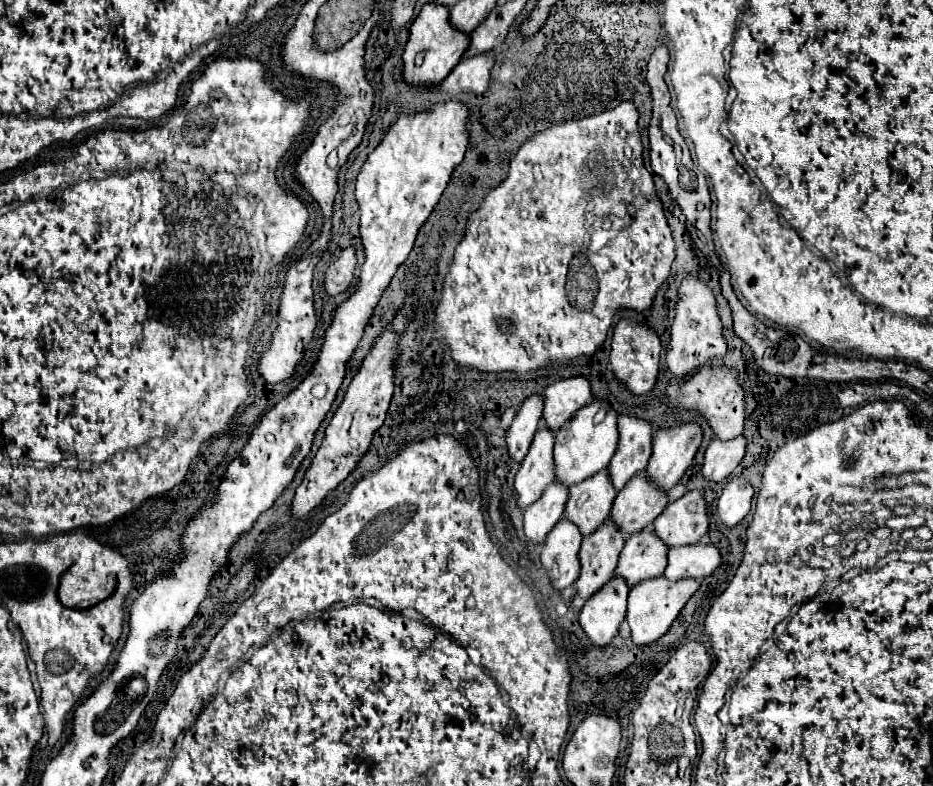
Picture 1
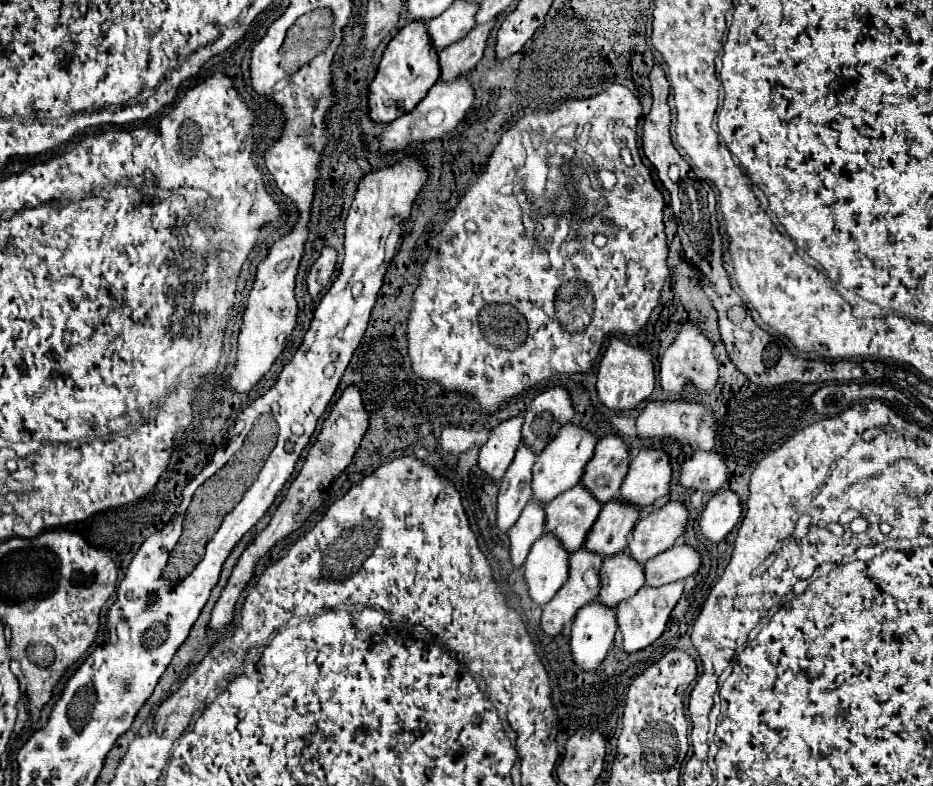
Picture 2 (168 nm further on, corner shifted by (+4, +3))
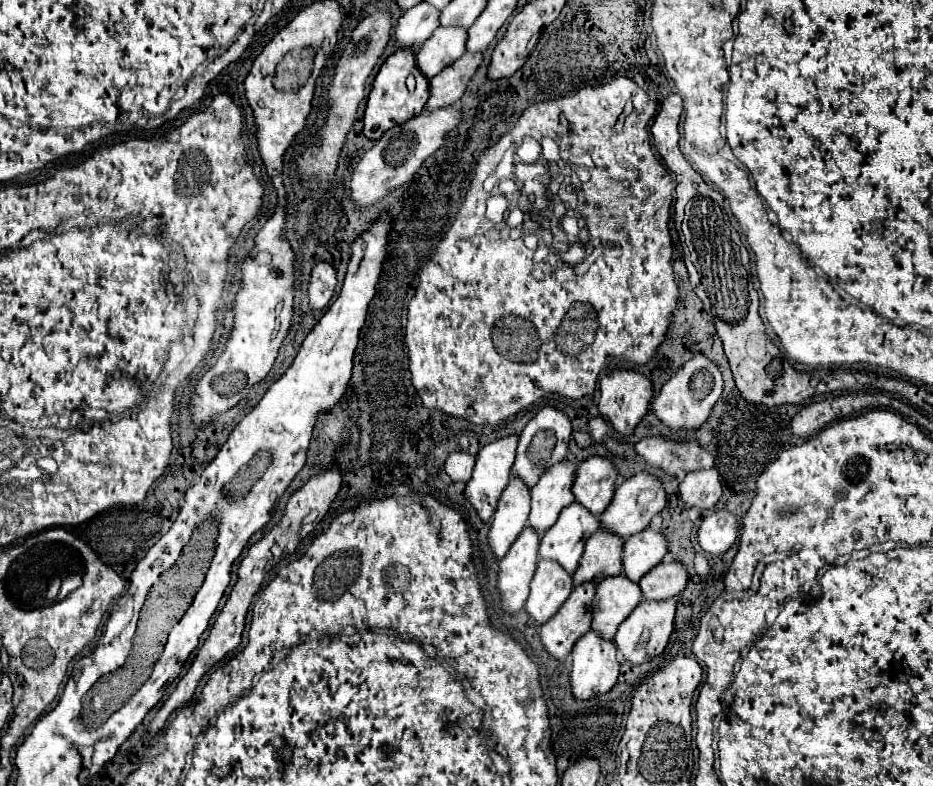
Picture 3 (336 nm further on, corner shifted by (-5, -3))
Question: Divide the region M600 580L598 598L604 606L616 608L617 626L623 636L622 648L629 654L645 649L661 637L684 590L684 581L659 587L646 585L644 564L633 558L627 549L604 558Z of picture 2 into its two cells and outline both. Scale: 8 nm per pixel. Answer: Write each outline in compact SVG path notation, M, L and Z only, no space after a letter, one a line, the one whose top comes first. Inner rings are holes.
M627 549L616 555L606 556L600 569L600 580L601 590L598 598L604 606L616 608L619 602L633 597L635 592L640 591L646 584L644 564L633 558Z
M675 581L668 585L651 587L644 585L640 591L616 606L617 626L623 636L622 648L627 653L643 650L661 637L665 632L667 620L672 615L674 607L682 597L684 581Z

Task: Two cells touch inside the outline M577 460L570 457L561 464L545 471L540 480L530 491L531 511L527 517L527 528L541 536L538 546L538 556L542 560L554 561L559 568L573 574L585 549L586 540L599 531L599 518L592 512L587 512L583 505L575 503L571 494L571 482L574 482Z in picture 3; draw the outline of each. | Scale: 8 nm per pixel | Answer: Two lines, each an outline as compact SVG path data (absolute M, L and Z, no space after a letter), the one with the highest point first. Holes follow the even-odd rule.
M570 457L561 464L545 471L530 491L531 511L527 517L527 528L539 536L545 534L565 507L575 502L571 494L571 482L574 482L577 460Z
M579 503L562 509L556 523L541 535L538 556L554 561L559 568L573 574L585 549L586 540L599 531L599 518Z

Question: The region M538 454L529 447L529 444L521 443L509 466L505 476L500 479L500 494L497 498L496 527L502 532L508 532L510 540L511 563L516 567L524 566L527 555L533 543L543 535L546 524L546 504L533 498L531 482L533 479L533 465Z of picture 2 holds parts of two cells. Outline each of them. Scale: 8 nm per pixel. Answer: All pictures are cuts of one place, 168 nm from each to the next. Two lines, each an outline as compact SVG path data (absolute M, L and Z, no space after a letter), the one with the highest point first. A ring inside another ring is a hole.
M521 443L515 452L512 465L500 479L496 527L502 532L508 532L517 523L523 508L533 498L531 482L537 456L529 444Z
M531 498L523 508L517 523L508 531L511 563L524 566L533 543L543 535L546 524L546 504Z

